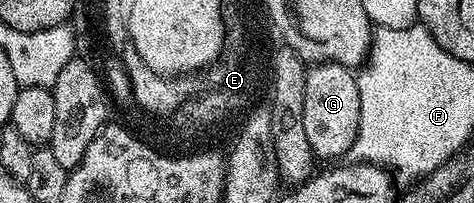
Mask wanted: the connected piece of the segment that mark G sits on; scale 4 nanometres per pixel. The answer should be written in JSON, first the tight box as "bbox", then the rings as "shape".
{"bbox":[303,62,359,159],"shape":[[[323,62],[309,70],[311,77],[303,92],[303,128],[313,149],[314,159],[348,155],[359,132],[359,84],[357,74],[338,62]]]}

